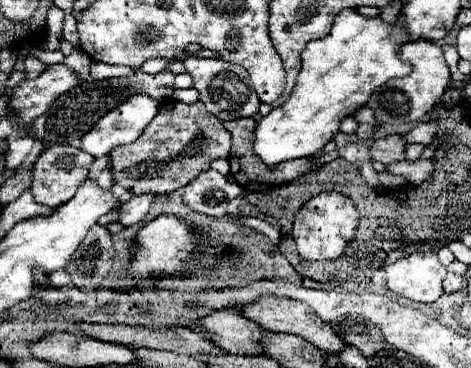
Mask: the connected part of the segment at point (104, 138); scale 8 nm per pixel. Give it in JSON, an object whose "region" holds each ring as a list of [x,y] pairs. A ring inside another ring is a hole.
{"region":[[[133,95],[123,105],[109,111],[95,127],[83,135],[81,149],[95,159],[107,157],[115,147],[133,143],[157,115],[159,101],[147,95]]]}

